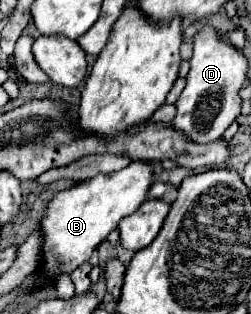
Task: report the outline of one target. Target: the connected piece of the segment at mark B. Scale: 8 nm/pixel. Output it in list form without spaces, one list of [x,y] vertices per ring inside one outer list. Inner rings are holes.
[[[131,162],[129,166],[125,166],[117,172],[97,174],[91,180],[79,182],[63,192],[57,192],[53,196],[53,200],[47,204],[47,210],[41,218],[41,234],[43,234],[45,242],[43,242],[43,260],[39,262],[39,272],[45,274],[45,278],[43,278],[45,286],[51,286],[59,272],[69,274],[79,264],[87,262],[91,258],[91,252],[109,236],[111,230],[115,230],[119,226],[119,220],[125,218],[127,214],[133,214],[147,200],[151,182],[153,182],[153,166],[149,162]]]

